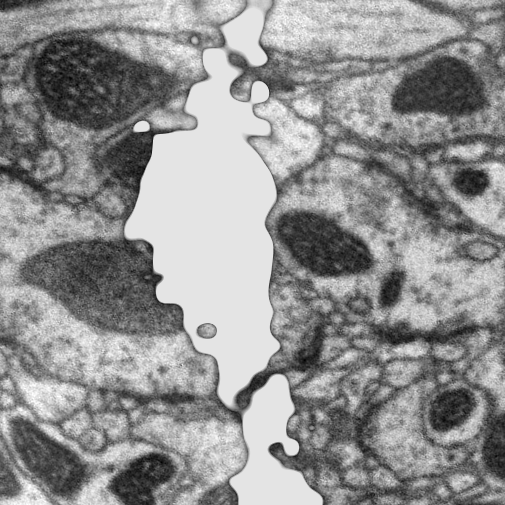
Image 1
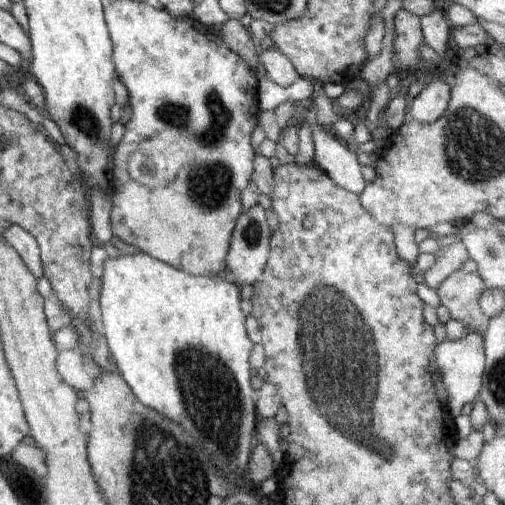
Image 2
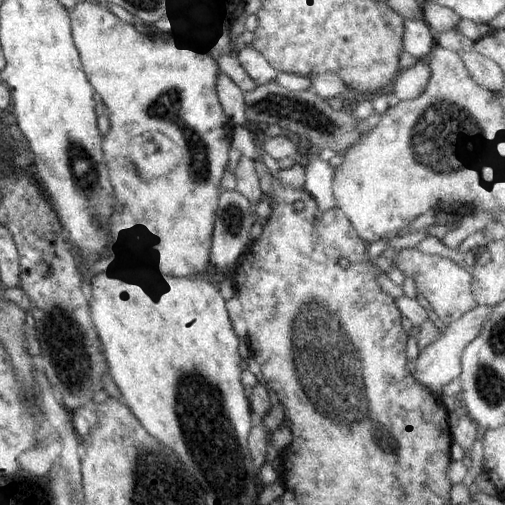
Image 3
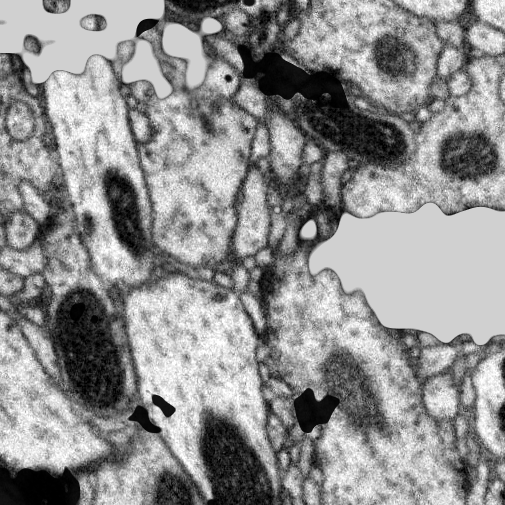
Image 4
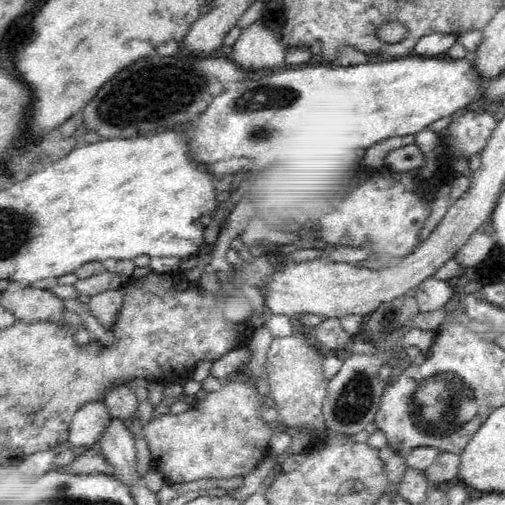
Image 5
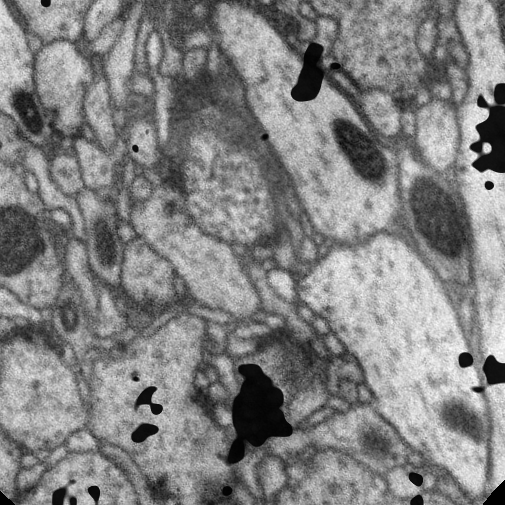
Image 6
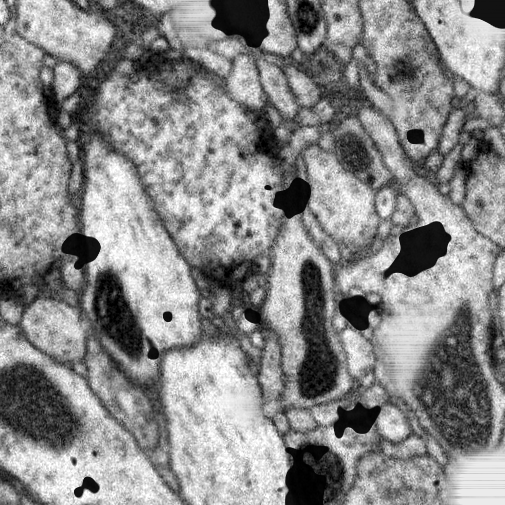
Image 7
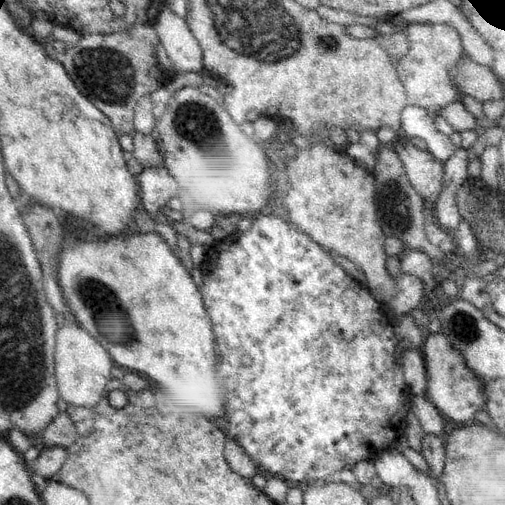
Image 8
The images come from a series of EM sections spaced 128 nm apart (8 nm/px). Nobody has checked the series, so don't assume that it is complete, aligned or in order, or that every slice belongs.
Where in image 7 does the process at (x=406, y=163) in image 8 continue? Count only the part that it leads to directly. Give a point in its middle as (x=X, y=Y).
(x=408, y=71)

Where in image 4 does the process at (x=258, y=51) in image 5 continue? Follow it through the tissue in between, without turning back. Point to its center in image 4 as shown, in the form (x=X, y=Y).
(x=28, y=262)

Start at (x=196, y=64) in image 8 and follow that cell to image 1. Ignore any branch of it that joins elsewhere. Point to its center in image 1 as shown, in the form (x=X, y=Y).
(x=53, y=400)

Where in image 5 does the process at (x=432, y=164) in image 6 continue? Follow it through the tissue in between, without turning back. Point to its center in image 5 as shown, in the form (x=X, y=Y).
(x=205, y=37)

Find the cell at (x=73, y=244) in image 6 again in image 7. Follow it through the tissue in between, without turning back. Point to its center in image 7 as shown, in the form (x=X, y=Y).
(x=434, y=282)

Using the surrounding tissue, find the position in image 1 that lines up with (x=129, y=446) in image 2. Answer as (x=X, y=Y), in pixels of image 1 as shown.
(x=131, y=63)

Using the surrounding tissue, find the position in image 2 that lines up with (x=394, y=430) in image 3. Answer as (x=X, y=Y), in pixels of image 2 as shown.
(x=405, y=439)

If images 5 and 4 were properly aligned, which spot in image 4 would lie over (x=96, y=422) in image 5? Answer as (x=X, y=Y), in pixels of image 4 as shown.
(x=429, y=401)

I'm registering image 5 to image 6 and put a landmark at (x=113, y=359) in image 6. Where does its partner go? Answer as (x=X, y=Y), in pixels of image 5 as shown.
(x=282, y=425)

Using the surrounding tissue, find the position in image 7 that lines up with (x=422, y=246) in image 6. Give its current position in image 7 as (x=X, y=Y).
(x=134, y=378)

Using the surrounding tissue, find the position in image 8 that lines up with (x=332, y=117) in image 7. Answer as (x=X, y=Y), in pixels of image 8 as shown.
(x=412, y=261)

